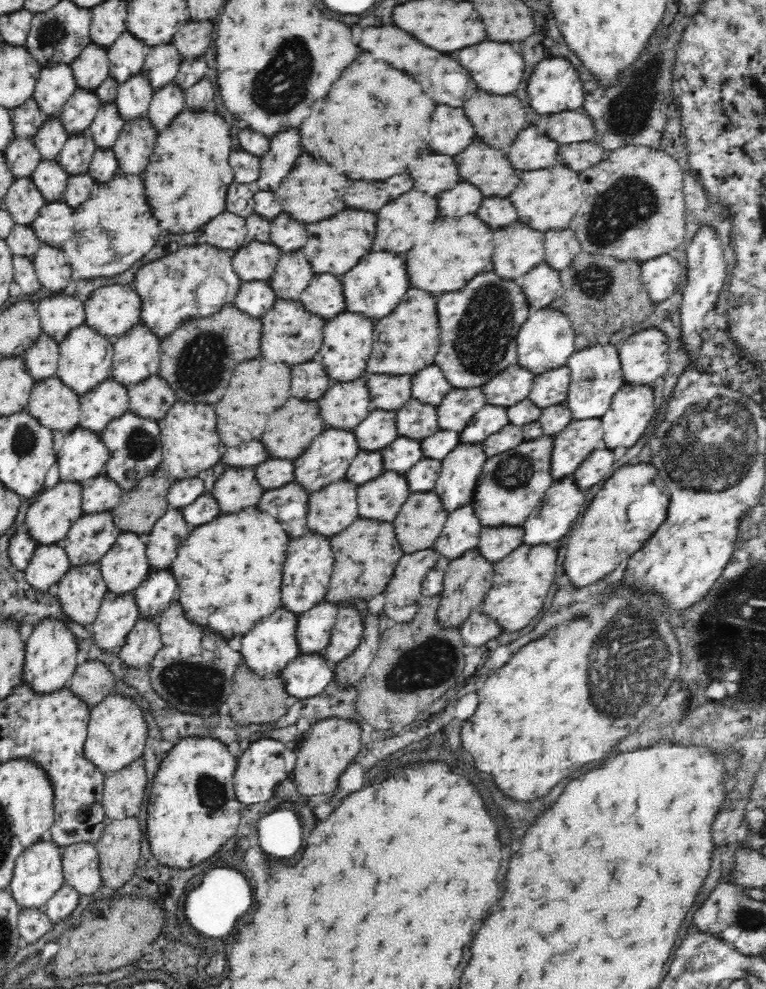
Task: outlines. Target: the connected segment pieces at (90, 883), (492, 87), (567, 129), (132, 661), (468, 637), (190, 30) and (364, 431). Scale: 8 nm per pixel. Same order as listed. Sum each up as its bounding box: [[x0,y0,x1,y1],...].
[[61,843,102,896],[452,42,524,94],[544,111,596,145],[117,617,163,670],[458,610,504,652],[172,22,213,60],[353,408,399,452]]

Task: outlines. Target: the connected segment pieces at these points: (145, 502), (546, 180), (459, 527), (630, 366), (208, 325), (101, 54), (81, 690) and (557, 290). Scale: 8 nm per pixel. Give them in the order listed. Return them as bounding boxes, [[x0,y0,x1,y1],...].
[[110,471,172,540],[510,164,585,233],[433,506,483,564],[616,330,668,386],[158,303,260,404],[71,43,110,94],[66,663,114,711],[521,264,562,314]]

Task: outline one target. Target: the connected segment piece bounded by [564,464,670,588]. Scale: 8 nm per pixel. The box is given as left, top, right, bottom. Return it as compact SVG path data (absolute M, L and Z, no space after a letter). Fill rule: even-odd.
M636 464L618 468L568 534L564 572L570 582L580 588L608 576L620 562L628 560L648 538L652 538L668 518L668 504L670 492L654 466Z

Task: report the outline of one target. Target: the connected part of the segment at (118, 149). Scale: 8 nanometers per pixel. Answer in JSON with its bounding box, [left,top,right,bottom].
[111,117,156,176]

